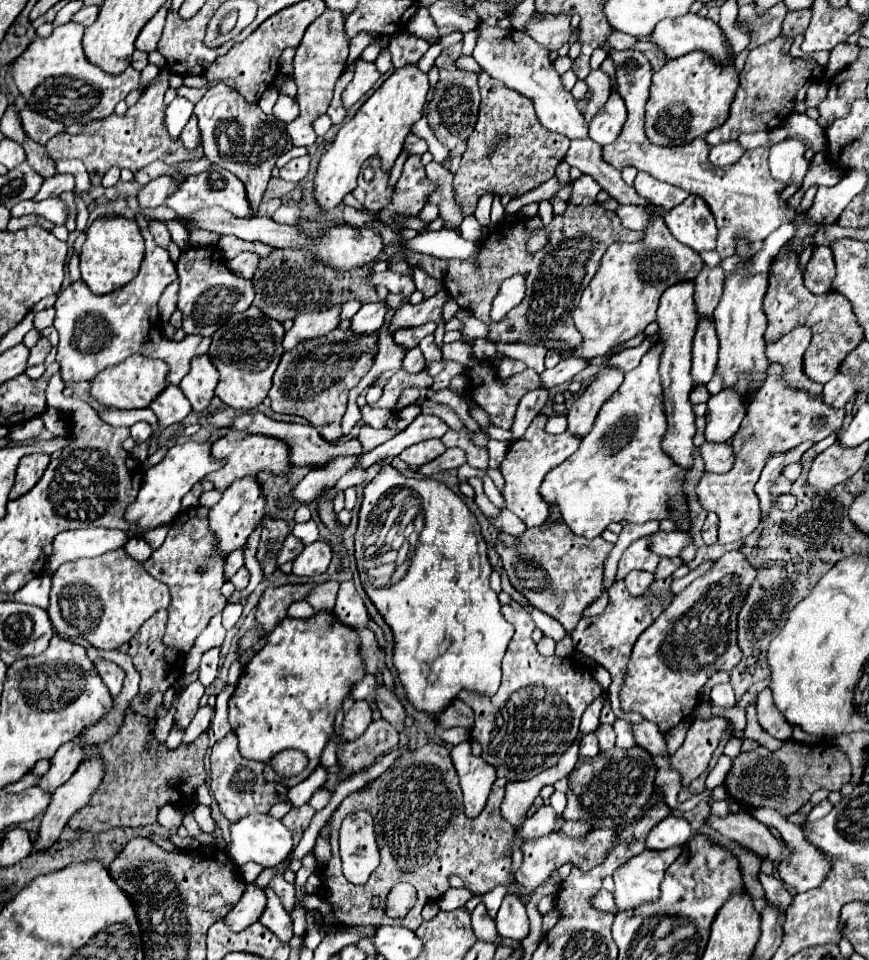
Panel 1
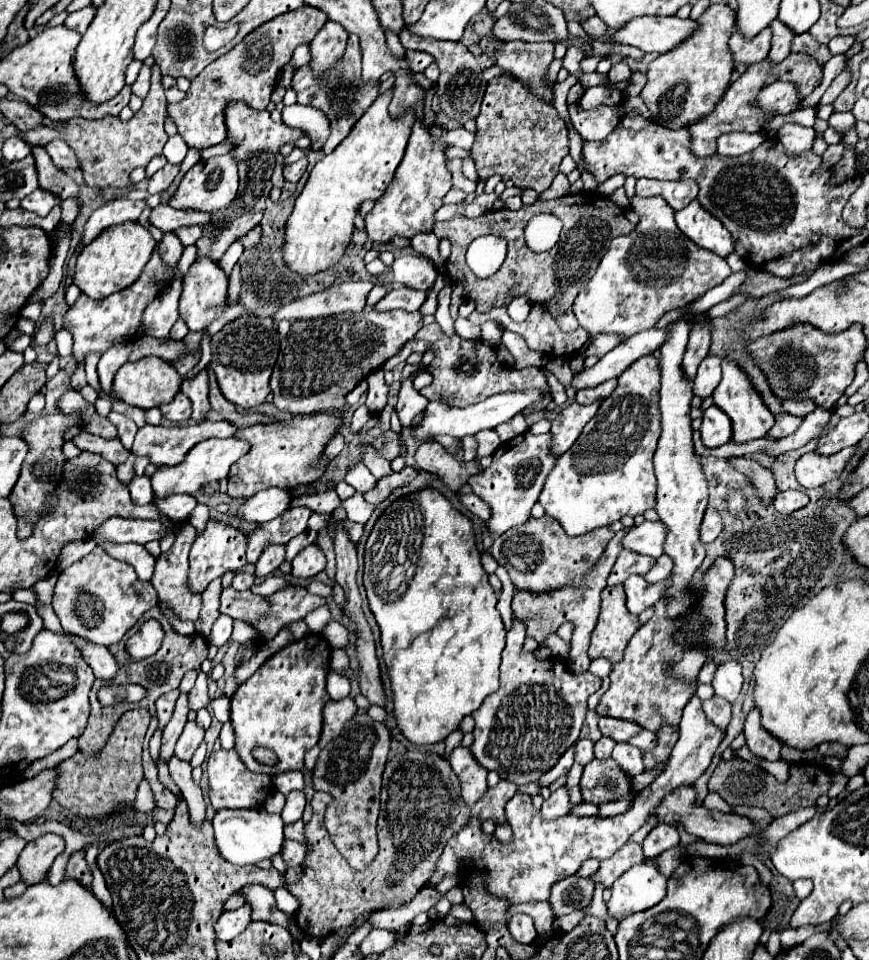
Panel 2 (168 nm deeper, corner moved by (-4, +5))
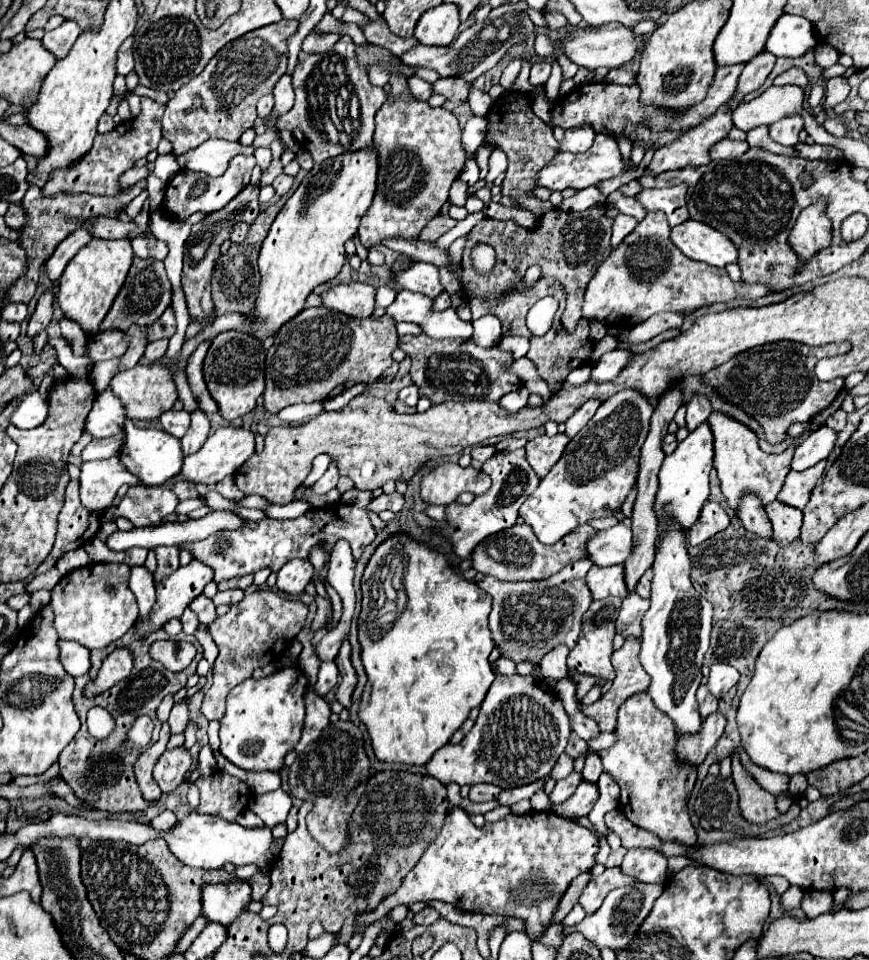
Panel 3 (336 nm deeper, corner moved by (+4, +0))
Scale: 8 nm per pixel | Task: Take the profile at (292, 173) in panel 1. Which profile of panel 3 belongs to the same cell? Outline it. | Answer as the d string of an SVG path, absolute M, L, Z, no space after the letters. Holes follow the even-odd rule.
M281 173L279 177L275 177L275 181L273 181L273 187L275 187L277 195L285 195L291 189L291 185L293 185L293 177L285 175L285 173Z

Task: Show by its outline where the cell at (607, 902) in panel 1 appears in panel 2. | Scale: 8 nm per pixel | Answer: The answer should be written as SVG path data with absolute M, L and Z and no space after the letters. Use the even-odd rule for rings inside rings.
M575 876L563 878L551 890L549 902L551 902L553 914L559 918L565 914L571 914L573 910L589 906L591 898L593 898L593 886L595 884L587 878L579 878L579 876L577 878Z

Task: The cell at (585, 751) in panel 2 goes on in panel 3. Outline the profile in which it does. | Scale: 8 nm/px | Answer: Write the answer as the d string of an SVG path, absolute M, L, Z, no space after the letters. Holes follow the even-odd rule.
M563 753L563 755L557 759L557 763L555 763L553 771L551 771L551 777L553 777L555 781L567 777L567 775L573 771L573 765L575 765L575 759L569 757L567 753Z

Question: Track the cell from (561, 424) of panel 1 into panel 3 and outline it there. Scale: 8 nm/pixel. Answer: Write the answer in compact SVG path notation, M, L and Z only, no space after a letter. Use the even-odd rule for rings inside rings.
M507 435L503 441L499 441L495 447L497 451L513 451L513 449L519 449L519 447L525 447L527 445L527 439L515 439L511 435Z

